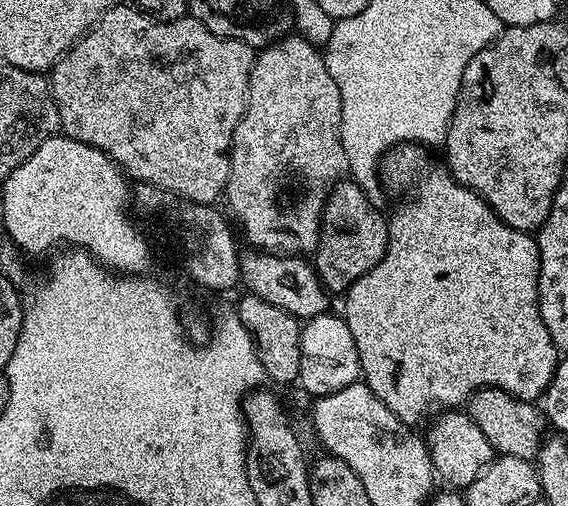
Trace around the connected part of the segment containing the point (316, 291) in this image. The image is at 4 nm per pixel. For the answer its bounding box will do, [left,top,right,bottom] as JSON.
[239,250,329,322]

